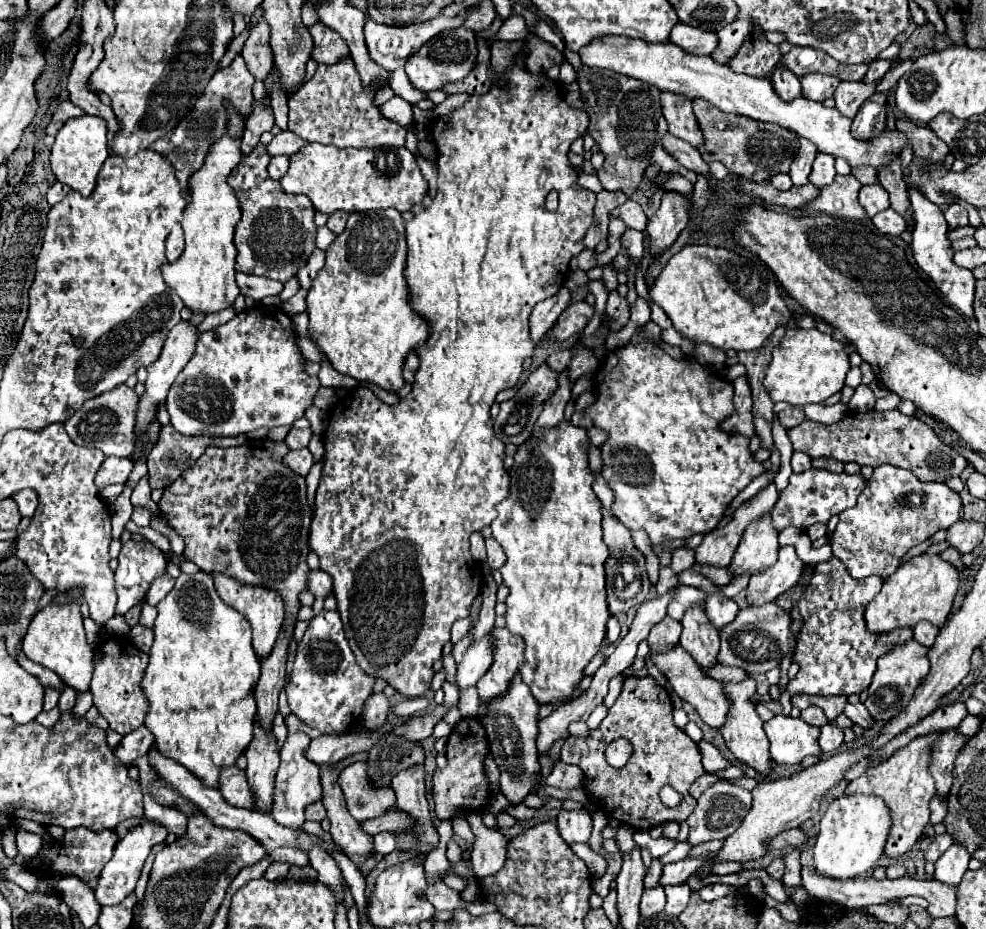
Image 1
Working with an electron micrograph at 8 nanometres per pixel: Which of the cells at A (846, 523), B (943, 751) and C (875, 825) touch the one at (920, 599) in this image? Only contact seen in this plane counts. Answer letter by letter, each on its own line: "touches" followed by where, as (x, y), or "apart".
A: touches (893, 572)
B: apart
C: apart

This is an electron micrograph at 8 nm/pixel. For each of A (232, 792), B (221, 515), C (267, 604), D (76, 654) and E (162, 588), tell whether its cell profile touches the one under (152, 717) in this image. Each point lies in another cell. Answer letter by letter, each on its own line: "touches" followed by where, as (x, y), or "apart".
A: touches (219, 774)
B: touches (254, 689)
C: touches (239, 613)
D: apart
E: touches (167, 594)

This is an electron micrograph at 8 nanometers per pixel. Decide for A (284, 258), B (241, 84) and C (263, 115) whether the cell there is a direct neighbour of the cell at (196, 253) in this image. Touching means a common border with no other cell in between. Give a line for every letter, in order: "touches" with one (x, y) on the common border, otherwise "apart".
A: touches (240, 212)
B: touches (215, 141)
C: touches (242, 137)

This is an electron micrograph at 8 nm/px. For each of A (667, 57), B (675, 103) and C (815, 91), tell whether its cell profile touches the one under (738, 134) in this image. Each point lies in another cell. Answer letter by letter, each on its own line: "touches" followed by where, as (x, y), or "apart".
A: touches (745, 116)
B: touches (698, 124)
C: apart

